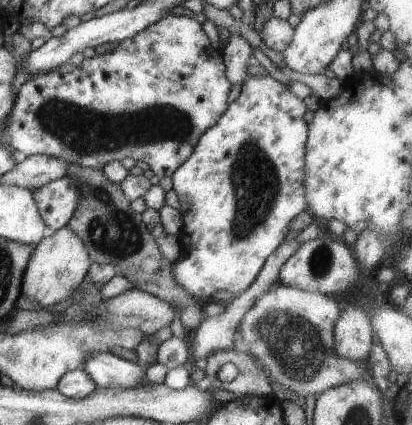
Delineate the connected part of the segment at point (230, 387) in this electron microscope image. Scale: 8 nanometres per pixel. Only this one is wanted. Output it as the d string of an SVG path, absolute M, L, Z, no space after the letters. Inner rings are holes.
M231 351L212 353L207 359L204 369L203 383L215 389L226 391L233 397L272 397L273 390L265 374L257 367L249 354ZM224 364L233 364L237 369L237 376L231 382L220 382L217 371Z

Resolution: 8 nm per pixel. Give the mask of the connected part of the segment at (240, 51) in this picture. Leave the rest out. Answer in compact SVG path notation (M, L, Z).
M230 34L227 44L222 48L222 60L225 66L227 81L237 84L245 80L245 66L247 60L252 56L253 49L241 38Z

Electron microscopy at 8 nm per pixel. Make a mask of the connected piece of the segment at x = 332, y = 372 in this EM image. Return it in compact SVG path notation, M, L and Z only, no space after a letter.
M277 283L268 292L265 292L245 312L237 330L238 338L243 338L249 345L249 351L275 378L275 381L297 394L317 396L336 385L348 384L351 381L372 382L370 367L360 362L340 359L333 350L333 332L336 321L339 319L339 306L329 296L303 291L294 287Z

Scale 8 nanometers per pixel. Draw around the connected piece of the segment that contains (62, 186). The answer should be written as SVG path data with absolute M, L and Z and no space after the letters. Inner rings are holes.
M65 176L37 188L32 198L41 221L50 232L67 226L77 203L76 189Z

